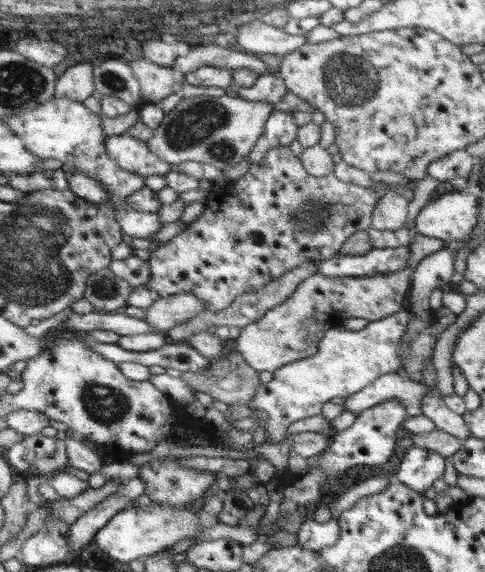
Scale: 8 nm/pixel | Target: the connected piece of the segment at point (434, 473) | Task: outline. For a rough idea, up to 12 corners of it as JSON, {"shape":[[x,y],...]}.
{"shape":[[413,445],[394,478],[424,495],[445,469],[442,455]]}

